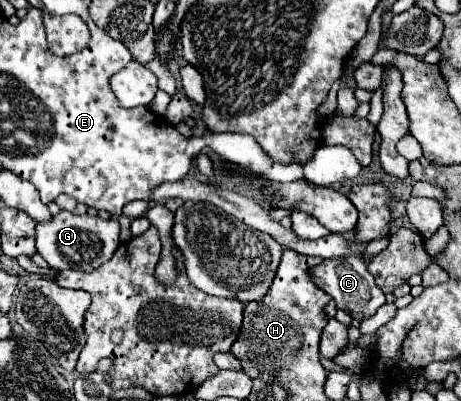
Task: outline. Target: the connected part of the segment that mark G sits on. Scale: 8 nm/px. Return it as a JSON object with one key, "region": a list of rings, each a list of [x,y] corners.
{"region":[[[61,211],[51,221],[37,223],[37,251],[53,269],[93,271],[107,263],[119,247],[119,223],[115,219],[99,219],[91,215],[73,215]]]}

